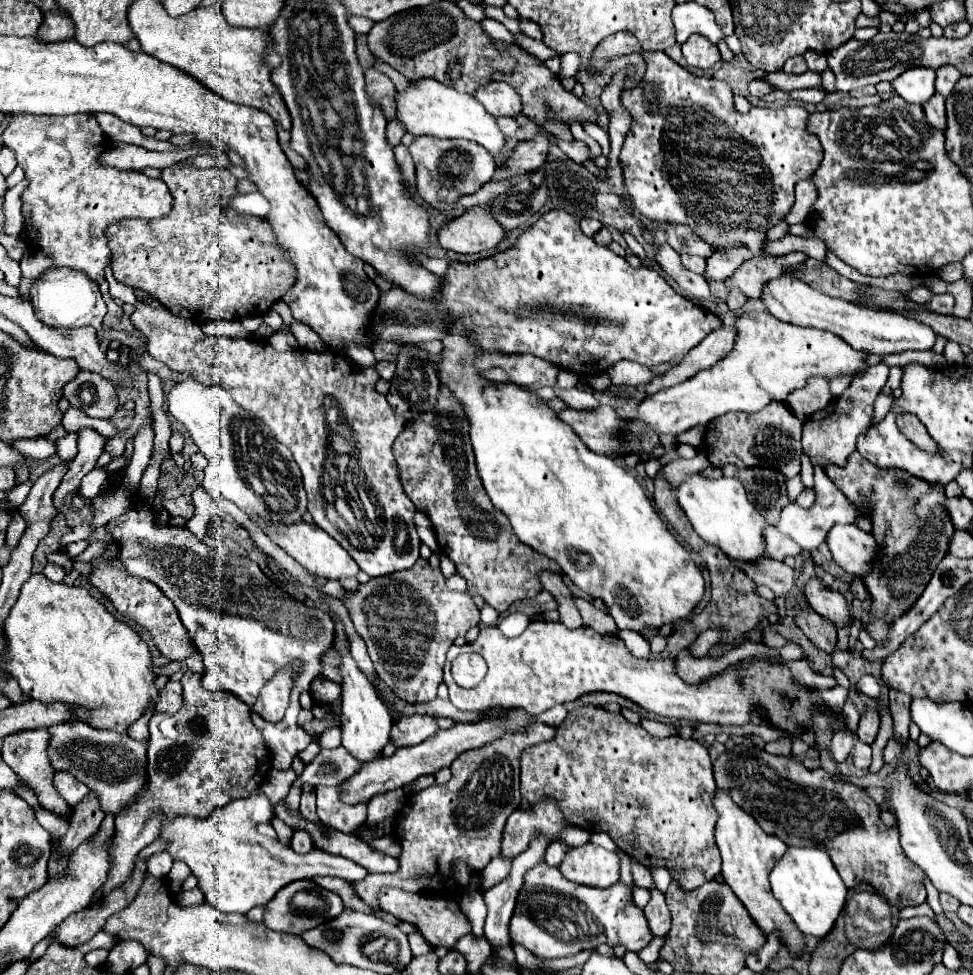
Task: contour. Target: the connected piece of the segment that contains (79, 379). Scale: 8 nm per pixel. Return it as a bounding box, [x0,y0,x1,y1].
[63,370,117,418]

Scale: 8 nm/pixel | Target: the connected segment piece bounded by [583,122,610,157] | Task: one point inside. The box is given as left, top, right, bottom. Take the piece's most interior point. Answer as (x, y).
(593, 130)

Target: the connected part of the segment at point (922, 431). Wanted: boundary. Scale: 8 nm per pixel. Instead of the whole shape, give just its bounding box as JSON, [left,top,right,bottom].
[897,414,943,454]

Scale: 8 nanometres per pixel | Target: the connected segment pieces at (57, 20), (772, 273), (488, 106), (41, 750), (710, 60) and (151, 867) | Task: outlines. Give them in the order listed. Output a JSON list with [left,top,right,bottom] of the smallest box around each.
[[37,10,75,42],[725,252,807,298],[475,82,523,118],[1,728,71,814],[683,34,721,70],[145,852,173,878]]

